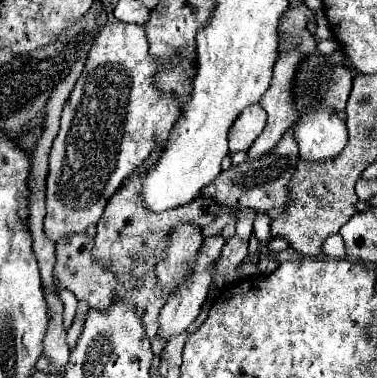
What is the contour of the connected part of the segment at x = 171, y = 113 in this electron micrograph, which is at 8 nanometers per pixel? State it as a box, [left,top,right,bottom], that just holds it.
[44,21,180,241]

